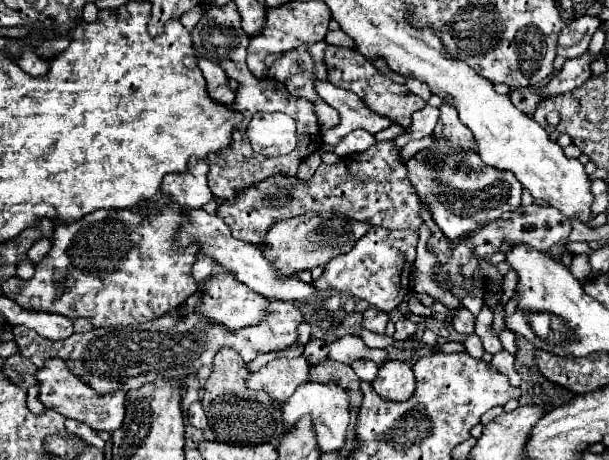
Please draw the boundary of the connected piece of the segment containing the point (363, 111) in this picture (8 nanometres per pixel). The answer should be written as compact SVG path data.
M316 80L316 92L326 104L336 108L340 114L340 124L332 130L322 132L322 142L328 146L336 146L348 132L356 128L376 134L380 130L386 130L392 124L392 120L386 120L384 116L372 112L358 96L354 96L354 92L336 88L334 84L320 82L320 80Z

